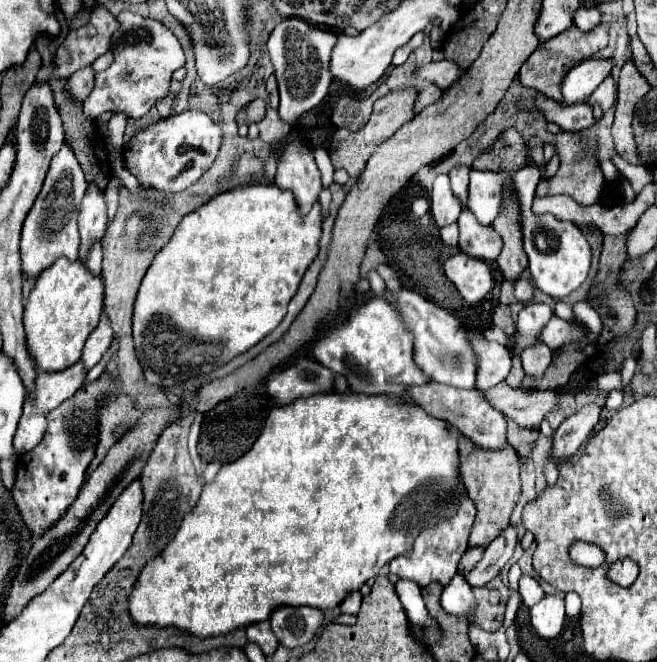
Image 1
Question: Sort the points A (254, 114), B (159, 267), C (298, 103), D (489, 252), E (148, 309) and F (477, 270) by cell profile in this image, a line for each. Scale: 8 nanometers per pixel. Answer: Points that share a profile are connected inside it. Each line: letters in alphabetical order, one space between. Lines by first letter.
A
B E
C
D
F

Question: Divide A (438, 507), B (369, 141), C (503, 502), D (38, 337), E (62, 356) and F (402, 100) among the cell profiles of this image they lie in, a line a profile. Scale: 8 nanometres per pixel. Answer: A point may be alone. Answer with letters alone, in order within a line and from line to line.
A
B F
C
D E

